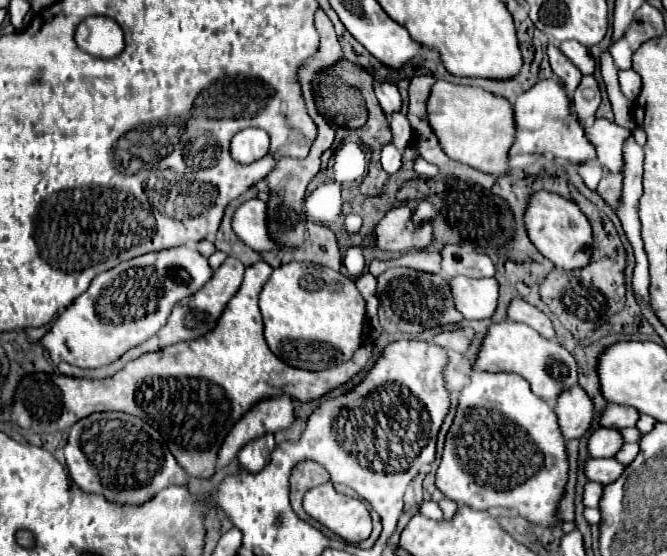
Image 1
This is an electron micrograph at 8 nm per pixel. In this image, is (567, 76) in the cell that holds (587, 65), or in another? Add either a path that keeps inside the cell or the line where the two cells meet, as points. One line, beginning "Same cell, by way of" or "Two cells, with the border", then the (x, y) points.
Two cells, with the border (558, 44), (562, 54), (583, 75)

